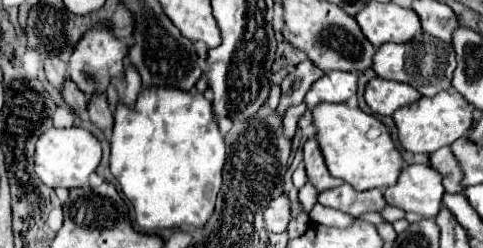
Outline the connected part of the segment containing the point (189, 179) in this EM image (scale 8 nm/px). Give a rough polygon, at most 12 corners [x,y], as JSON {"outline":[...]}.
{"outline":[[198,90],[114,110],[110,172],[144,232],[204,226],[226,162]]}

